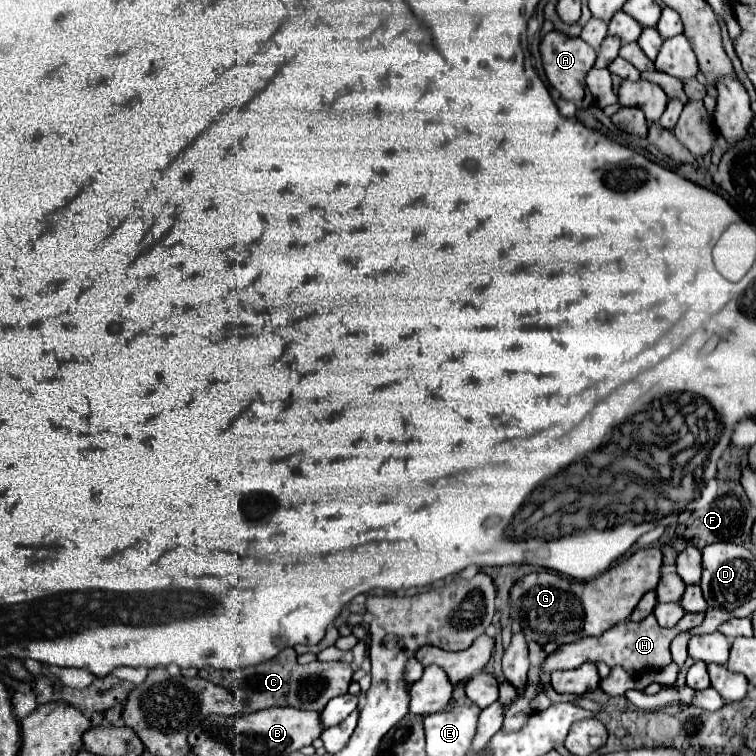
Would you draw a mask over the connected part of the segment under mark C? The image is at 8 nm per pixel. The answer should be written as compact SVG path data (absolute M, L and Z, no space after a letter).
M285 648L279 652L273 660L247 666L239 674L229 672L229 670L213 670L213 668L203 668L199 670L201 678L207 678L209 682L217 686L225 686L241 704L245 704L247 712L263 710L263 708L273 708L273 706L291 706L299 710L317 710L321 712L325 704L341 694L347 694L347 688L351 684L353 668L347 662L311 662L301 666L297 662L297 654L293 648Z

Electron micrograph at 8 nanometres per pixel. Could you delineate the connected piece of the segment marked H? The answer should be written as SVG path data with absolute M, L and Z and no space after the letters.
M653 614L647 616L643 622L621 622L621 624L615 624L613 628L609 628L609 632L601 634L599 638L585 638L585 640L577 640L573 644L559 646L555 652L551 652L541 662L539 670L541 670L541 674L553 672L553 670L573 670L585 662L599 662L601 660L607 666L623 666L633 676L657 672L657 670L665 668L667 664L671 664L671 652L669 652L671 640L679 632L699 626L703 622L703 618L705 618L705 614L685 614L683 620L675 628L661 628Z

